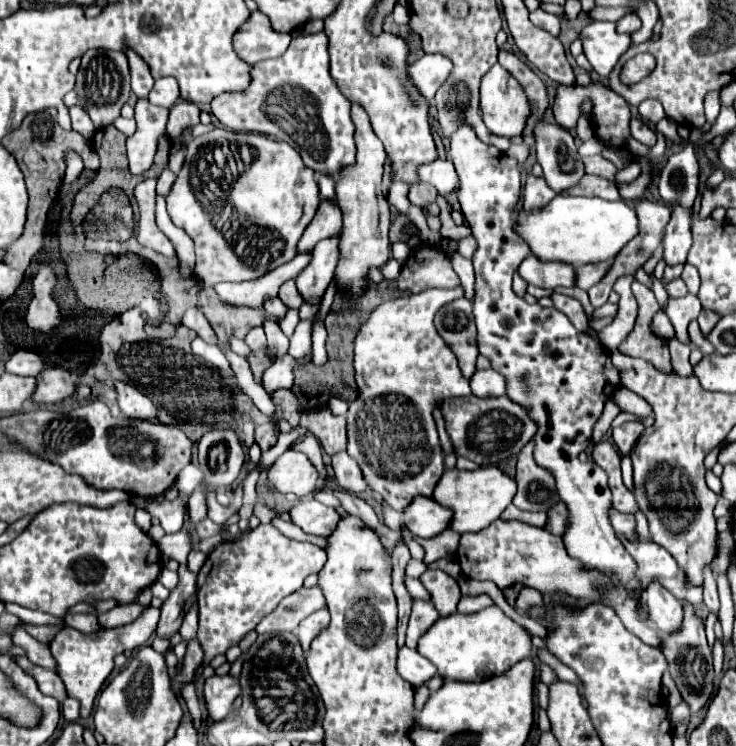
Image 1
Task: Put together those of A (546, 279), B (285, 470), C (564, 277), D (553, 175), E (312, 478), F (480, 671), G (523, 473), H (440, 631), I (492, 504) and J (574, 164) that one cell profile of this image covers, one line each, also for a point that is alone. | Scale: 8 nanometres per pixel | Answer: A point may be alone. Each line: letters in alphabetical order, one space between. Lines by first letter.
A C
B E
D J
F H
G
I

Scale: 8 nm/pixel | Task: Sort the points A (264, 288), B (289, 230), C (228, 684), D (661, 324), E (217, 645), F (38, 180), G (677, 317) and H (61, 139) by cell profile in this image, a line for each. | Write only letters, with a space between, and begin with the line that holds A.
A
B
C
D
E
F H
G

